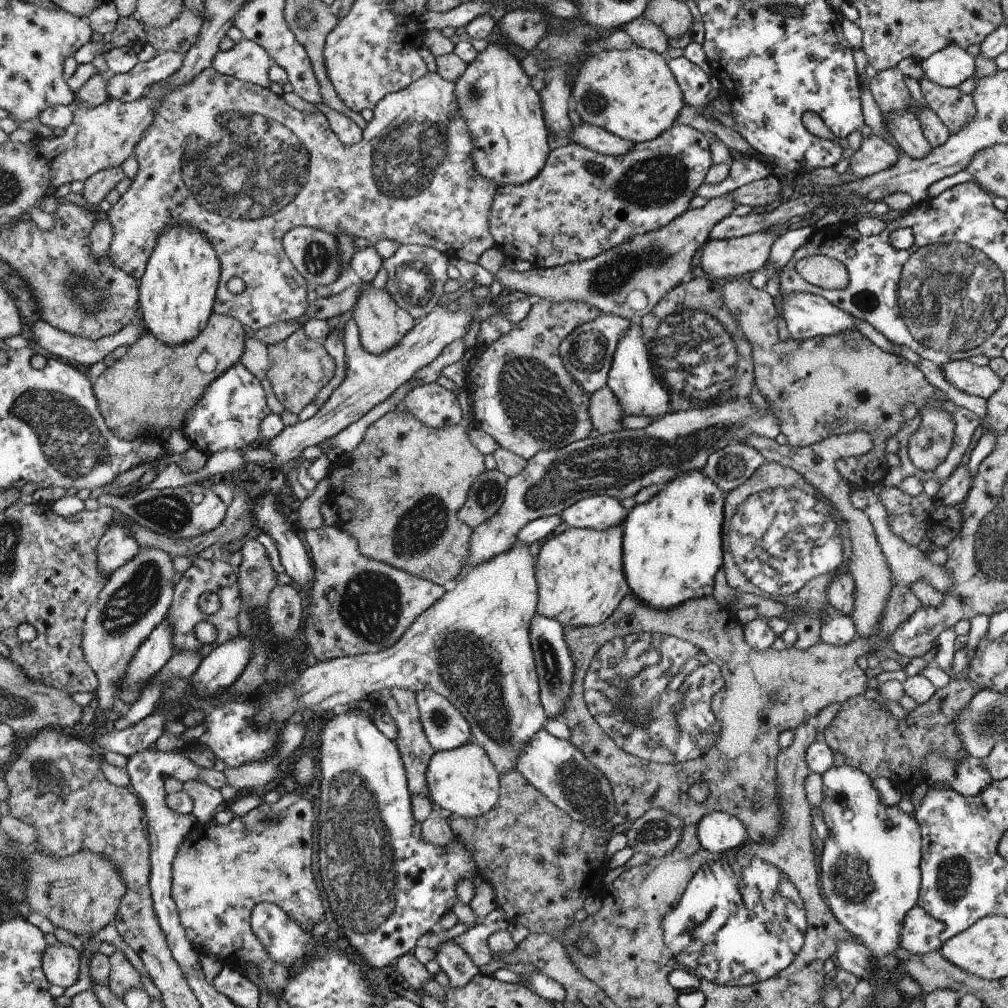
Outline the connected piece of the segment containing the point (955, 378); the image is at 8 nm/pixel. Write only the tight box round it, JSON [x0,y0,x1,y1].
[942,359,1002,398]

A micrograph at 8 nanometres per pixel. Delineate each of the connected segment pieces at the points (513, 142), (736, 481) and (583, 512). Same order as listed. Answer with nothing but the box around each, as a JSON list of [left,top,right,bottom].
[[455,44,550,186],[702,443,765,494],[561,495,628,530]]

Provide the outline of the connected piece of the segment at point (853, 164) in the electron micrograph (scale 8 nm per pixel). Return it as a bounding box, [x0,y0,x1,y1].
[848,133,899,178]

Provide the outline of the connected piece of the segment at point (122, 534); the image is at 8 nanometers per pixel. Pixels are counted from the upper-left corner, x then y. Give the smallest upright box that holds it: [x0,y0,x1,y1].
[98,522,140,580]

